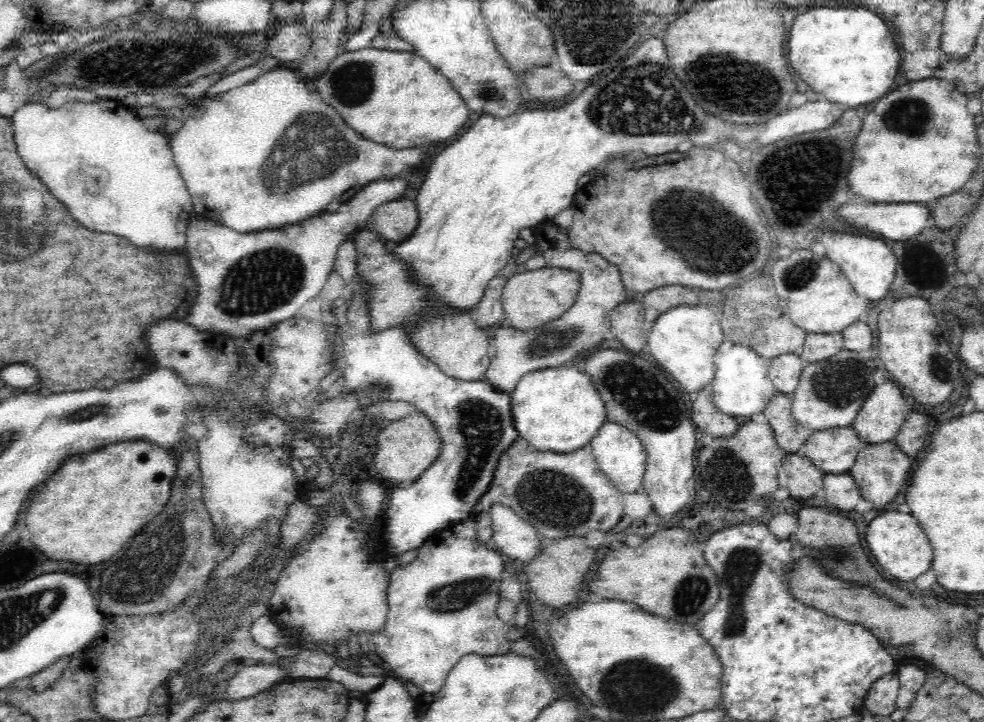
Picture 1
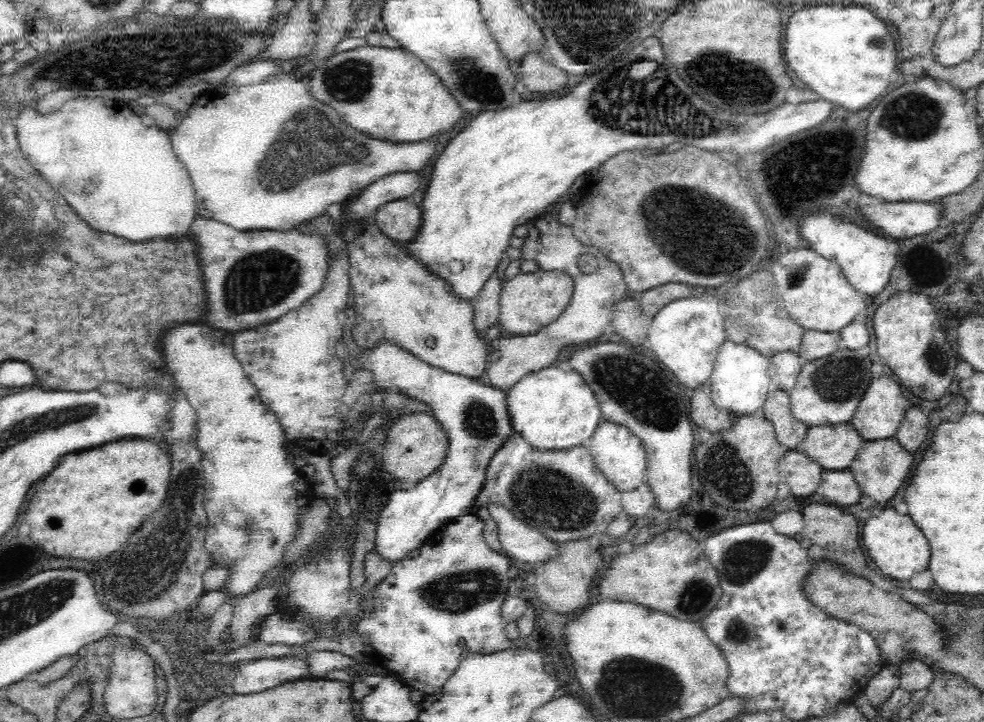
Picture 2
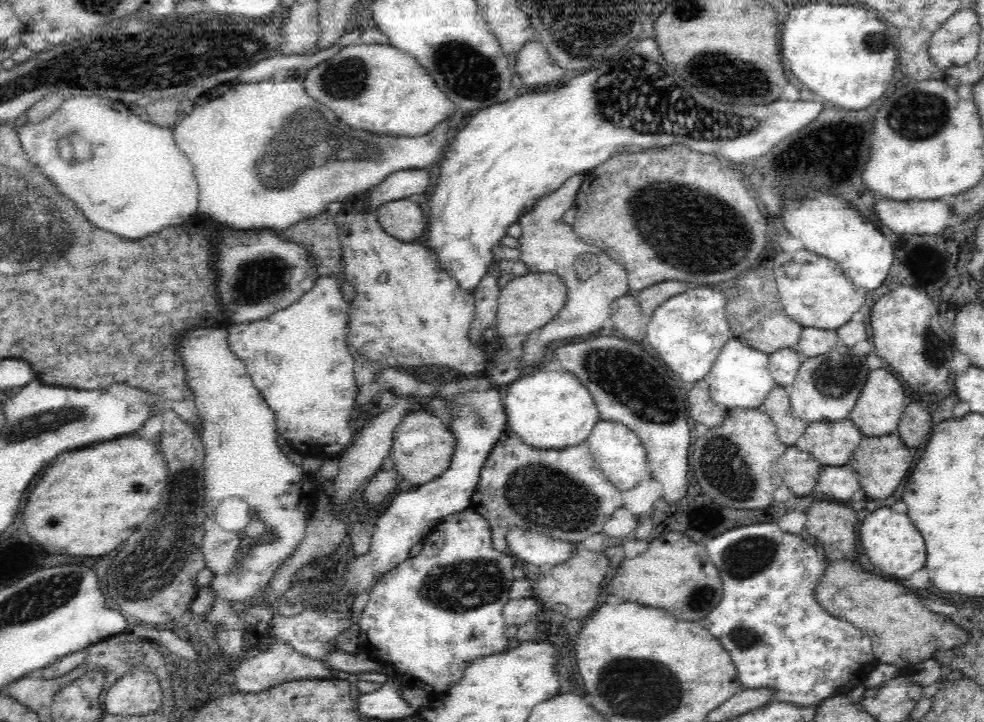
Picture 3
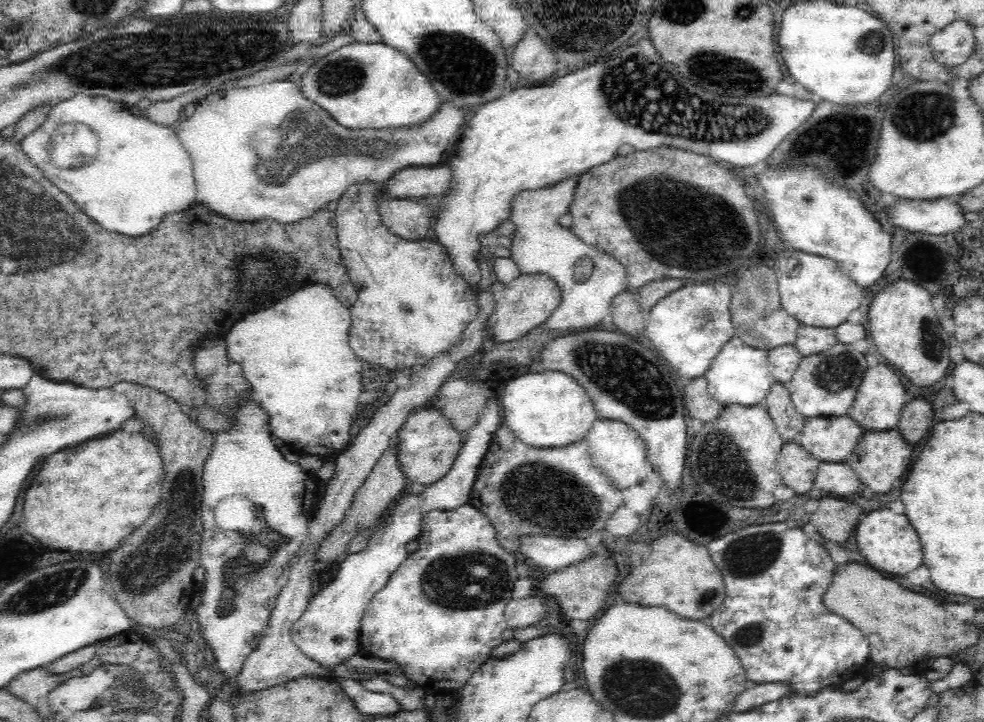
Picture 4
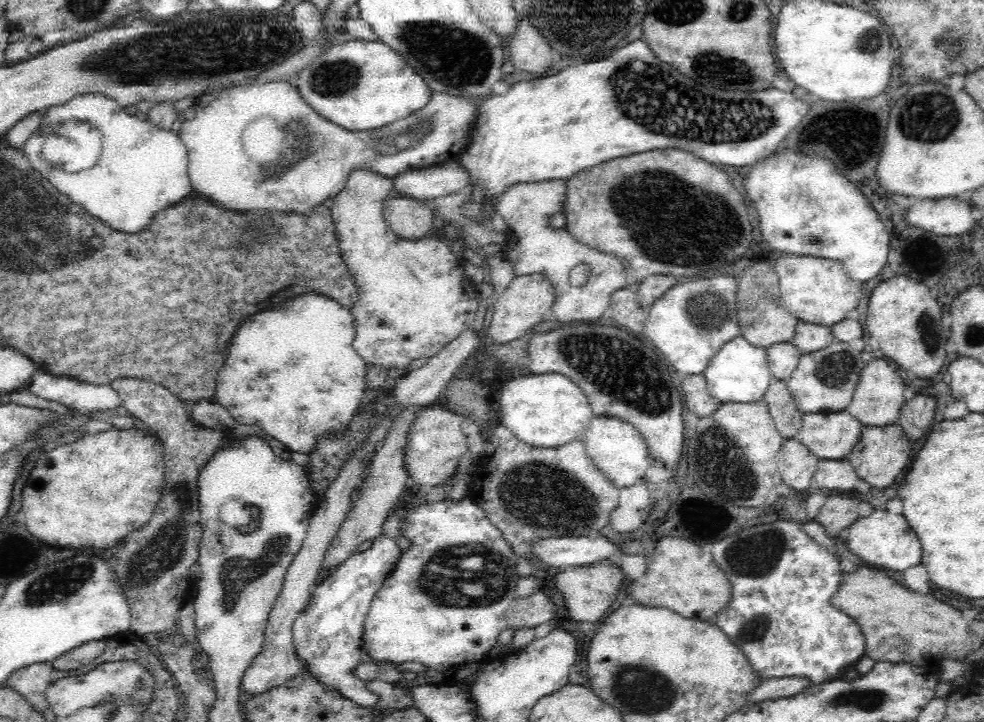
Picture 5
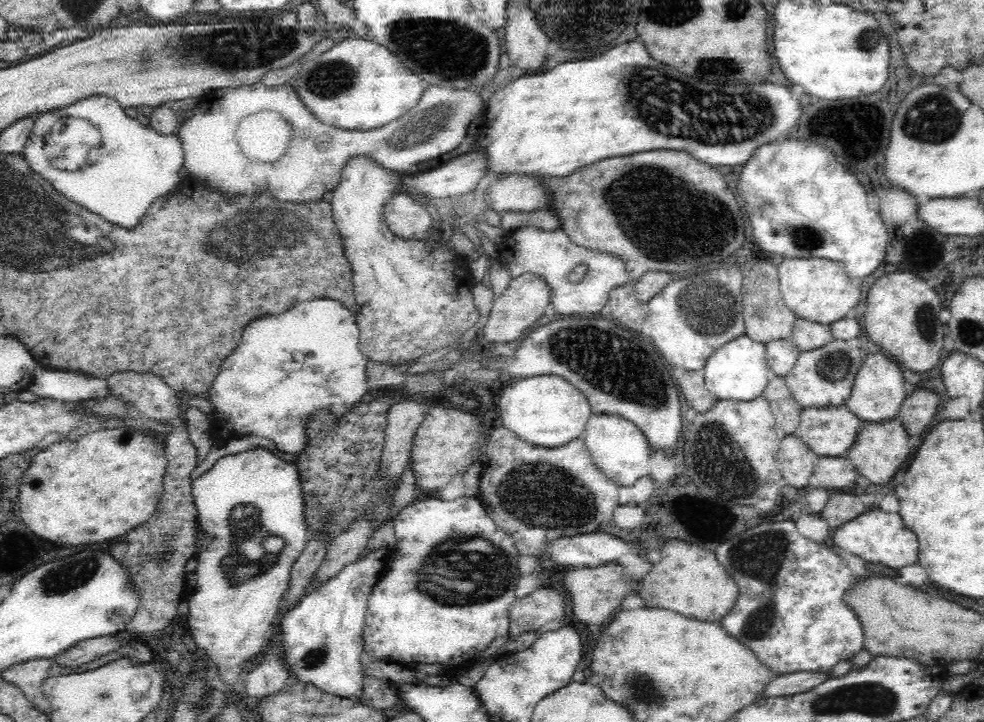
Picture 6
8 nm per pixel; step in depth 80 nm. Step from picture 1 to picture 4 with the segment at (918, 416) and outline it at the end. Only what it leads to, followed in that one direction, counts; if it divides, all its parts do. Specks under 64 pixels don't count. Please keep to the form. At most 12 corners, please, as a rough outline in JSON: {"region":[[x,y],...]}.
{"region":[[926,398],[904,405],[897,424],[913,446],[933,427],[933,405]]}

